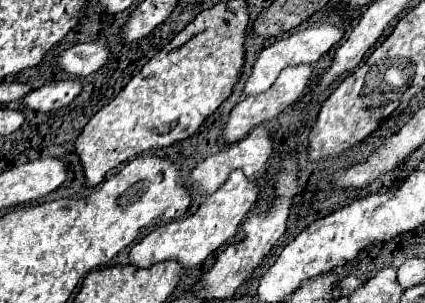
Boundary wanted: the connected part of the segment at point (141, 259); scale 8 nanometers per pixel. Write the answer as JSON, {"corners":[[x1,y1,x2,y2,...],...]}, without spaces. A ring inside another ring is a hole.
{"corners":[[235,169,231,171,231,177,221,185,219,191,207,195,201,201,201,205,193,215,171,221,151,231,139,243,135,243,129,253,129,263,135,267,151,267,161,261,179,261,185,269,195,267,237,233,237,225,243,221,243,217,255,205,257,199,259,199,259,187,255,185,255,181,247,179,239,169]]}

